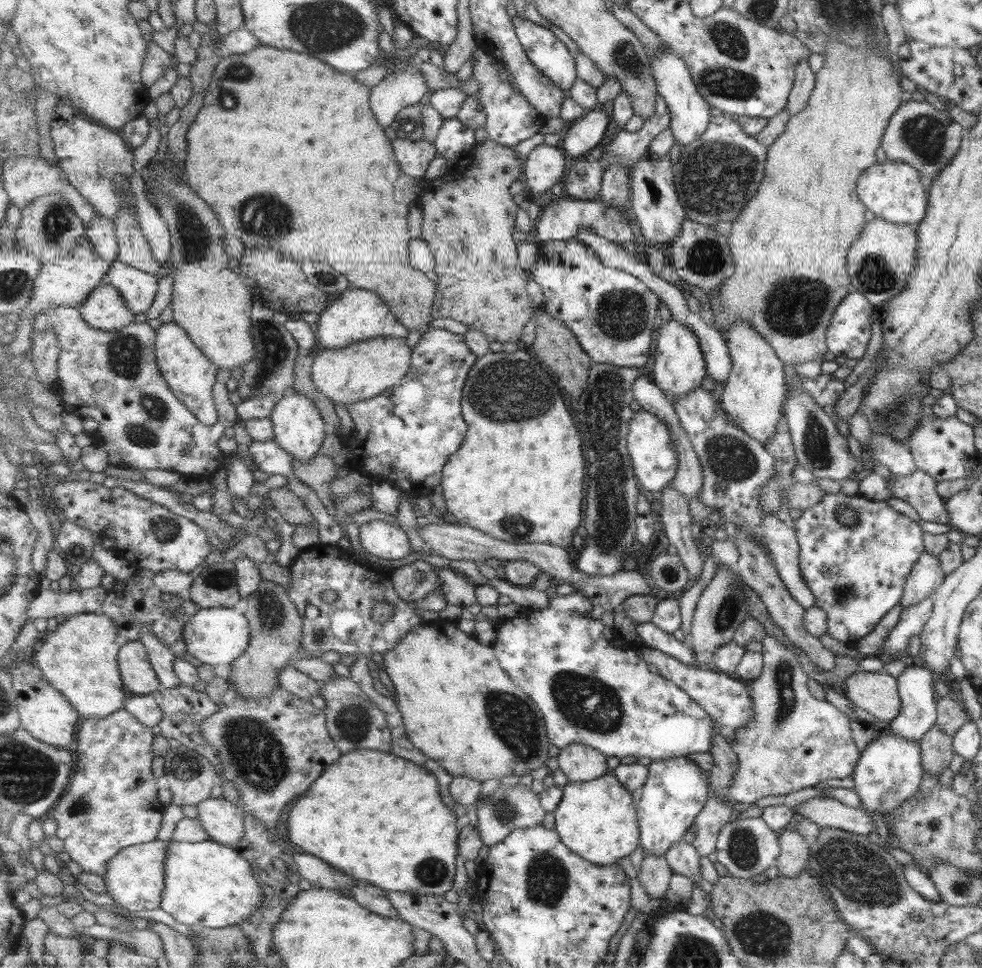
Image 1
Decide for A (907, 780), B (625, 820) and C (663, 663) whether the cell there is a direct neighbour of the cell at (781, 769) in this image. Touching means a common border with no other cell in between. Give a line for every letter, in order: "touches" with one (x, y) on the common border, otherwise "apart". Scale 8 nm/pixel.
A: touches (854, 764)
B: apart
C: touches (753, 712)

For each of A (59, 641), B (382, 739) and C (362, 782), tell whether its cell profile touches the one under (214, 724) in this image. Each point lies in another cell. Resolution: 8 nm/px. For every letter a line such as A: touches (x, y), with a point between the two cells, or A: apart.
A: apart
B: touches (331, 735)
C: touches (329, 863)

